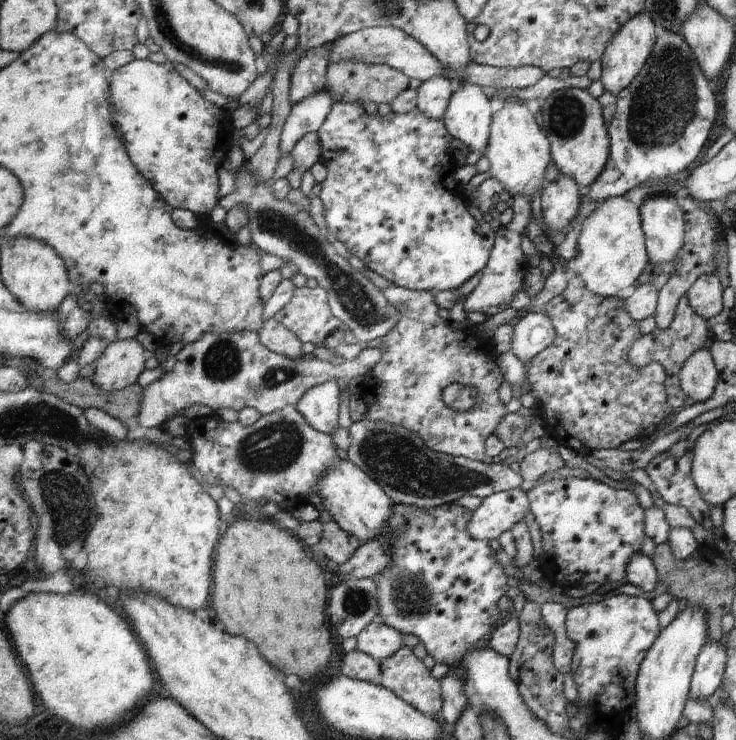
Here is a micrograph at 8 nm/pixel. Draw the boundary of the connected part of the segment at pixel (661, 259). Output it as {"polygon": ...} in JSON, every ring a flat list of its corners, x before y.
{"polygon":[[649,195,639,206,639,214,649,260,664,264,679,256,685,222,676,198]]}

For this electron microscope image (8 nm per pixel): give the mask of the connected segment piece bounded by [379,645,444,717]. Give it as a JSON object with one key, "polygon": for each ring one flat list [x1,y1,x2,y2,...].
{"polygon":[[405,645,400,652,390,658,386,658,386,660,380,660,379,663,382,667,382,685,390,688,390,690,396,691,396,694,399,694,400,698,412,703,412,706,418,708,420,712,435,717,442,715,444,708,443,682,432,676,432,669,430,670,430,668,416,656,414,649]]}

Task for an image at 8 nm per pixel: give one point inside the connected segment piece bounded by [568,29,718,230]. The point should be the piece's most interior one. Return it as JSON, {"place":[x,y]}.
{"place":[663,118]}

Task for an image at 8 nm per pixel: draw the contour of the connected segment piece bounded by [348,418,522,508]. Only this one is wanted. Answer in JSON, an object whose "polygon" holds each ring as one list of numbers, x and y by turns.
{"polygon":[[363,419,351,428,352,448,349,458,367,471,397,504,414,504,423,508,454,503,465,494,486,498,491,494,520,488,522,476,496,460,492,464,430,448,424,438,404,426,386,420]]}

